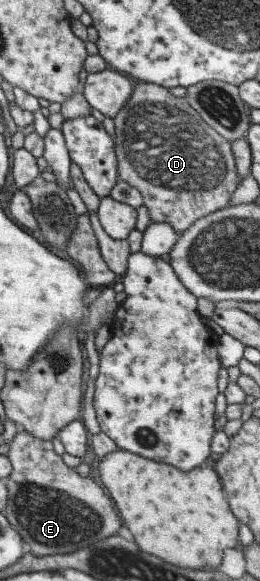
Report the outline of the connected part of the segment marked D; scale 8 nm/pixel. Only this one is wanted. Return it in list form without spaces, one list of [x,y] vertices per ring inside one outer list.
[[[143,82],[134,85],[129,99],[112,119],[117,177],[139,191],[151,222],[168,223],[177,233],[181,233],[201,216],[229,207],[231,194],[241,181],[236,174],[230,145],[201,123],[185,98],[171,95],[165,87]]]

